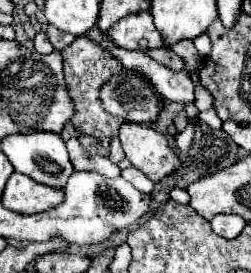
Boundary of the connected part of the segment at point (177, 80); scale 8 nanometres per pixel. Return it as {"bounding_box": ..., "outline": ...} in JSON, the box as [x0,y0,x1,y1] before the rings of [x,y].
{"bounding_box":[86,28,194,104],"outline":[[[90,28],[86,32],[86,36],[96,42],[102,44],[108,52],[112,52],[128,70],[138,72],[140,76],[144,76],[148,80],[148,84],[152,84],[152,88],[156,88],[156,92],[164,98],[164,100],[172,100],[172,102],[180,102],[180,104],[188,104],[194,100],[194,82],[190,80],[190,76],[180,70],[168,70],[166,66],[154,62],[146,52],[128,52],[124,48],[116,48],[116,44],[112,44],[112,40],[108,40],[108,36],[100,30]]]}

